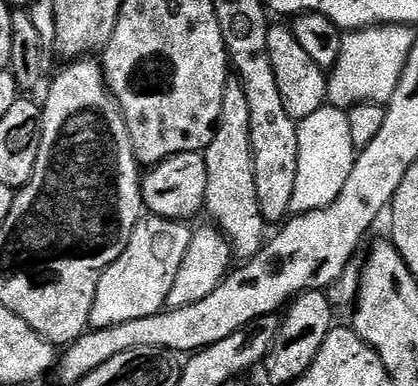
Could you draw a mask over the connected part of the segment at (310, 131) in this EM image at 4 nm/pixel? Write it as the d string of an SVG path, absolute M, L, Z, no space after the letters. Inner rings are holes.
M325 106L317 114L298 121L299 165L297 186L293 186L291 212L302 214L329 206L339 197L355 165L357 149L349 138L349 118L342 108Z

